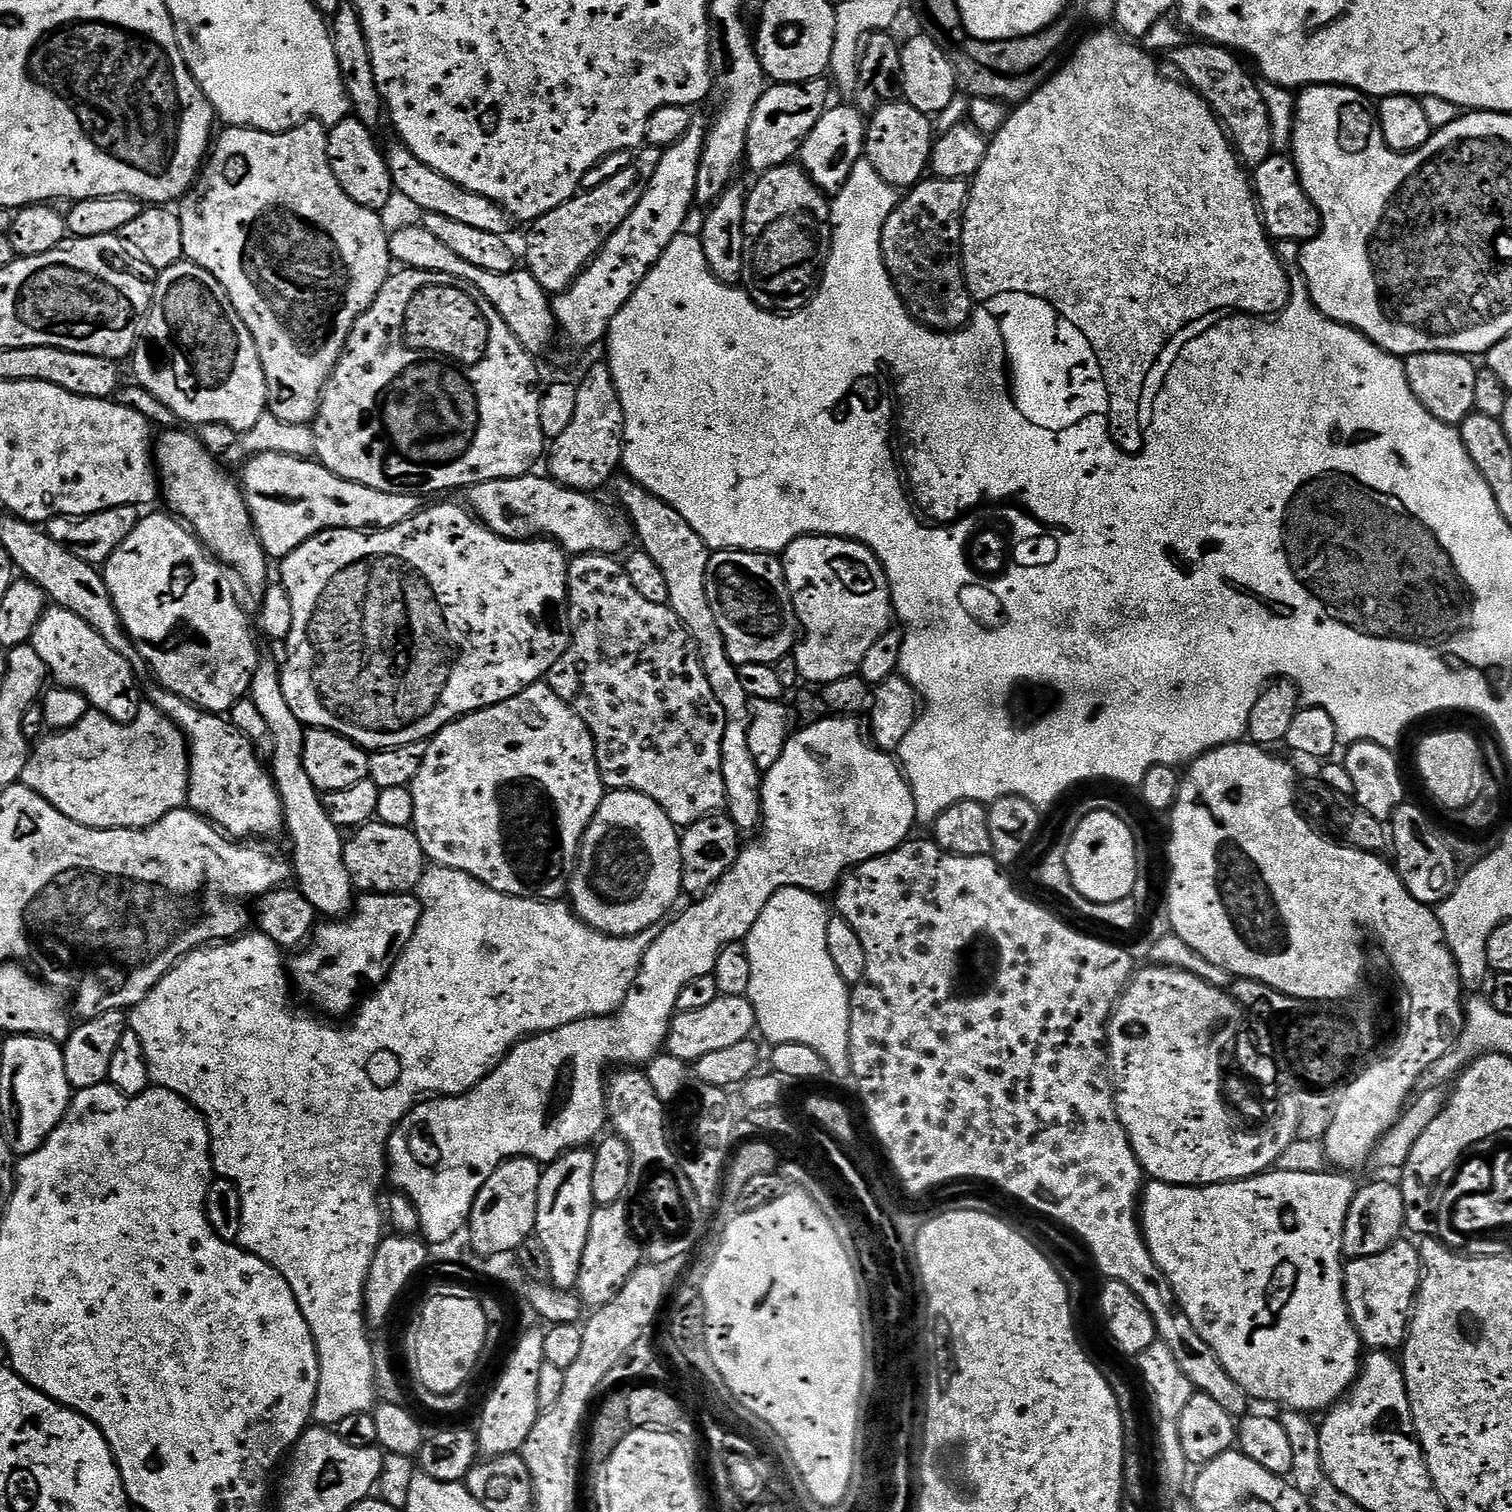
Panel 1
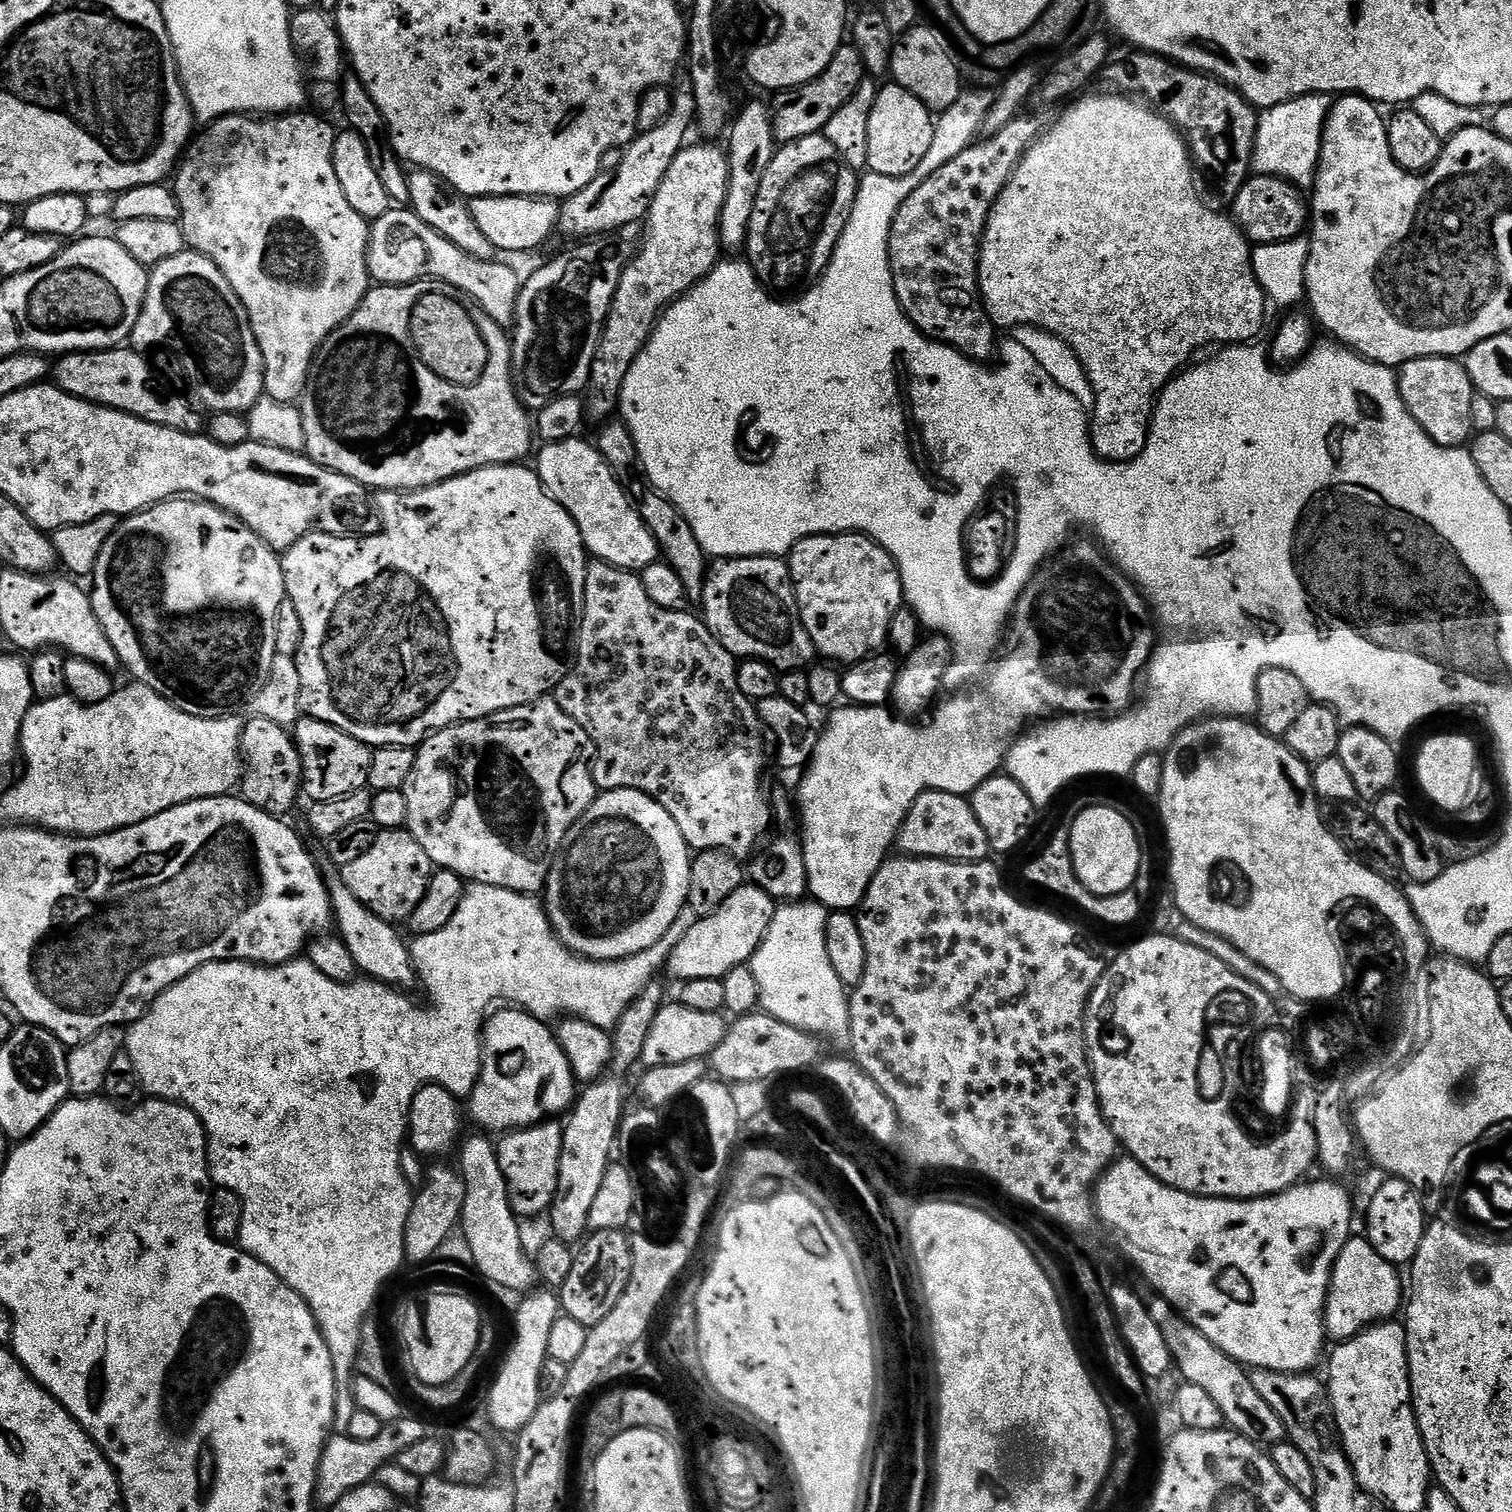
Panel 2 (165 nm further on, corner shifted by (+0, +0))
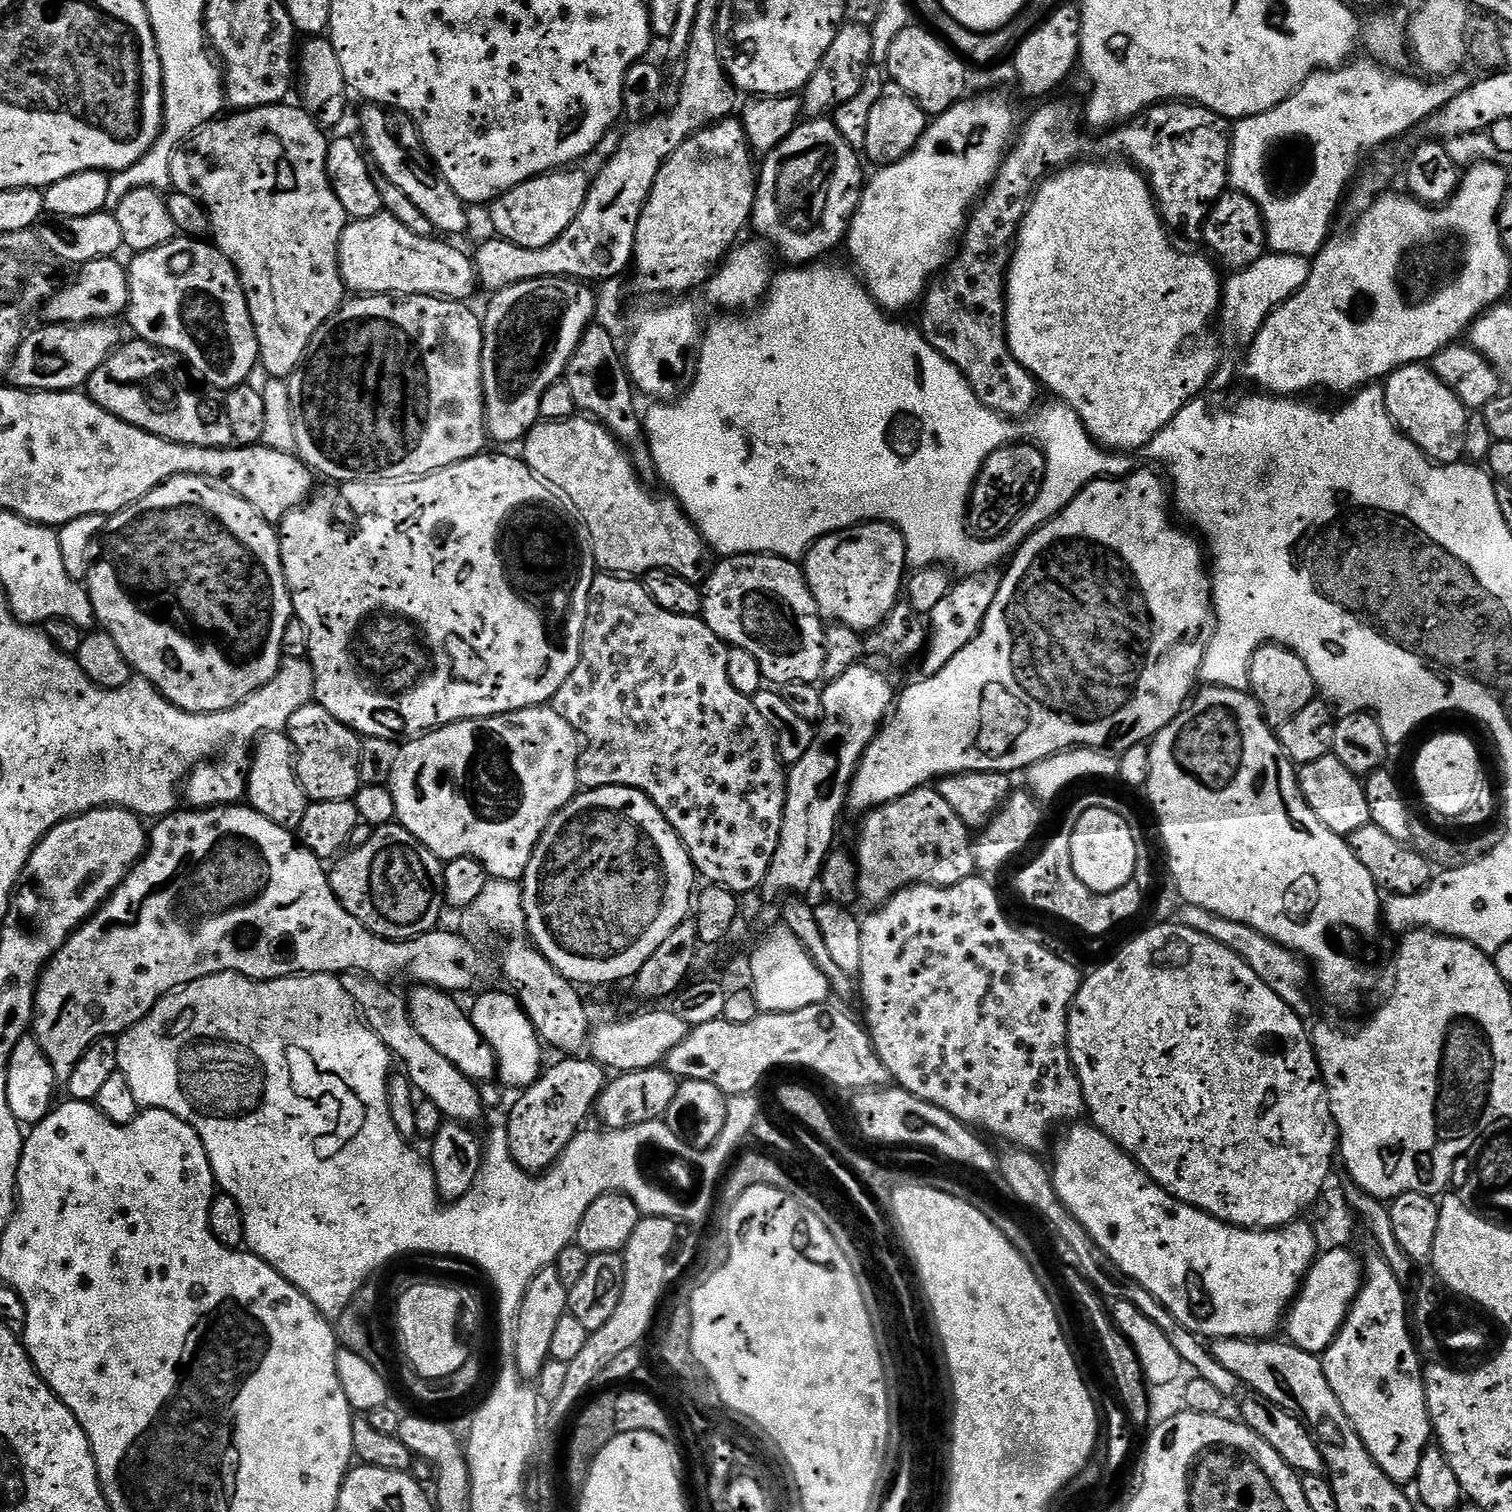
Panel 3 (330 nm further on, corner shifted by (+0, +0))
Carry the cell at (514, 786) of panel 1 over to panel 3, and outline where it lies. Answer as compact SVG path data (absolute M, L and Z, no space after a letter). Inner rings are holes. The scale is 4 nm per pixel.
M551 706L523 708L501 716L488 716L485 720L459 720L456 724L447 724L445 728L438 728L426 736L419 736L417 740L407 741L397 751L390 781L396 807L396 820L410 834L414 834L414 838L418 838L418 842L427 846L442 862L458 858L474 858L485 868L491 879L523 881L526 866L530 866L530 858L534 854L546 826L567 806L572 797L577 795L576 761L580 758L581 747L582 741L576 735L574 726L570 726L570 722L566 722L566 718L562 714L558 714L556 709Z

